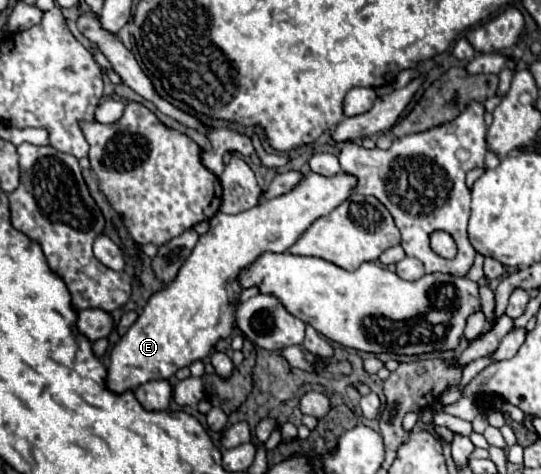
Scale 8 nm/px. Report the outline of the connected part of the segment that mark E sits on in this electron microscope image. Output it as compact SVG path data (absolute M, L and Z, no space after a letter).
M308 172L290 192L278 198L262 200L258 206L234 216L214 214L208 234L200 236L178 276L148 300L138 320L112 348L106 388L124 394L150 380L168 380L180 368L208 356L216 342L230 336L234 328L236 304L242 292L236 282L238 272L262 252L286 252L316 218L340 206L356 184L358 180L346 172L330 178Z

